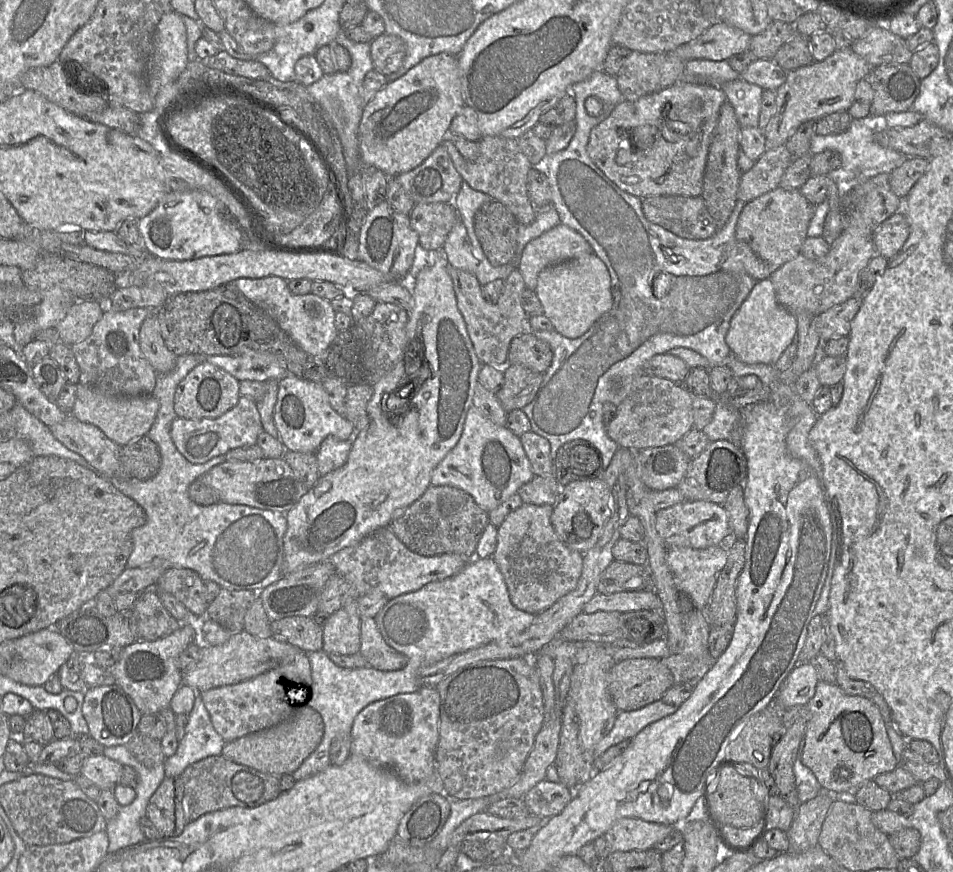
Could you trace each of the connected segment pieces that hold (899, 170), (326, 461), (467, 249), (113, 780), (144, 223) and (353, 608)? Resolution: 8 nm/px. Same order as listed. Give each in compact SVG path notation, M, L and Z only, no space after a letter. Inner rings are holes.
M908 157L889 176L892 191L904 200L912 187L929 168L930 159L926 157Z
M328 436L316 451L320 477L341 468L347 462L352 442Z
M461 220L450 231L442 250L451 266L474 274L479 261L473 255L467 229Z
M105 755L84 757L80 775L101 790L112 790L118 785L123 766Z
M202 191L168 192L156 208L138 220L142 244L150 255L166 260L193 260L242 250L240 232L221 212L221 205Z
M355 598L330 614L322 627L324 652L353 655L360 651L361 616L357 602L358 599Z

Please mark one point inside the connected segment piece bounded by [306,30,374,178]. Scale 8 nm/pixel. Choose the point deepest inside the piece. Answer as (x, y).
(339, 94)

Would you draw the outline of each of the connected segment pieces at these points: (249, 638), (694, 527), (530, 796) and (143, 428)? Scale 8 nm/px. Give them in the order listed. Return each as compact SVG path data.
M245 630L235 632L221 645L202 645L201 658L193 669L183 674L183 685L202 693L213 688L237 684L291 661L299 652L301 650L298 647L272 637L259 638Z
M685 500L656 512L656 529L669 548L707 548L733 539L729 516L723 505L704 500Z
M543 780L523 797L531 815L549 819L560 814L574 797L575 790L561 782Z
M77 383L75 402L69 414L82 422L96 426L118 446L124 446L147 435L158 409L159 402L152 394L136 397L110 395L94 387Z

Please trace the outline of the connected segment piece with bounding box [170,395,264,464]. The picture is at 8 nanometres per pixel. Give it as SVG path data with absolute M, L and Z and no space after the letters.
M240 395L237 404L217 418L174 419L170 435L177 450L190 463L201 464L216 456L225 455L232 449L255 445L263 431L256 402Z

